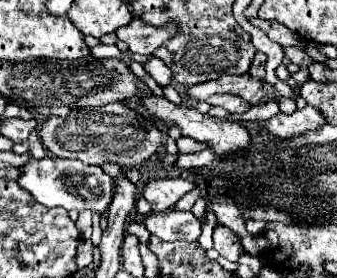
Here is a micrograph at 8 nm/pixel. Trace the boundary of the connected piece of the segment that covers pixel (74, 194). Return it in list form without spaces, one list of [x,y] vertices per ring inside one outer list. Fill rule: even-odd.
[[[31,158],[21,168],[19,184],[47,208],[61,206],[65,210],[89,210],[93,214],[103,214],[111,204],[111,178],[99,166],[83,166],[83,162],[77,160]]]

